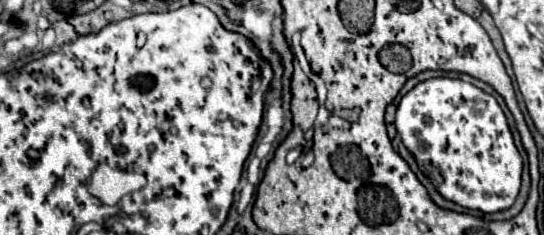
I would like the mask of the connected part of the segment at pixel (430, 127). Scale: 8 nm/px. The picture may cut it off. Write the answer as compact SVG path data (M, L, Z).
M430 78L416 84L398 104L396 110L396 130L406 144L406 148L420 162L422 170L436 168L442 176L438 182L438 192L470 210L482 212L498 212L510 208L520 192L520 176L522 176L522 156L514 146L512 132L508 128L506 116L496 102L494 96L482 92L480 88L454 80L454 78Z

